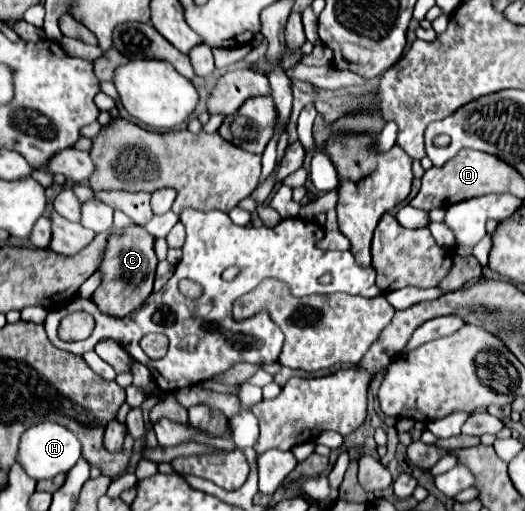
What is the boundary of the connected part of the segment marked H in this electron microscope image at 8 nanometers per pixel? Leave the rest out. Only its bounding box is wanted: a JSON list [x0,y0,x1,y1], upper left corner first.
[18,421,82,479]

